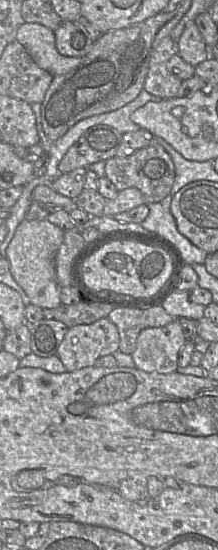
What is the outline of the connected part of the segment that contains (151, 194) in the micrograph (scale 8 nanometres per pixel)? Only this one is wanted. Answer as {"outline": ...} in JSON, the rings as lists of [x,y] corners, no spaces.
{"outline":[[[157,142],[126,157],[114,156],[105,161],[105,177],[118,191],[134,187],[143,195],[146,204],[157,203],[170,194],[175,180],[175,166],[168,152]]]}

